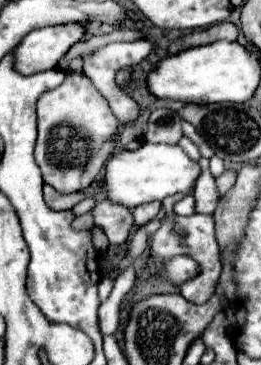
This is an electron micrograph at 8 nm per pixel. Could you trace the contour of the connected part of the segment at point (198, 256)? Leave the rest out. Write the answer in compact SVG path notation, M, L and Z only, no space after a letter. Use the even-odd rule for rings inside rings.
M194 214L194 216L172 216L162 218L160 228L148 238L150 246L150 262L152 264L166 264L166 260L172 260L174 256L190 256L198 262L198 276L194 280L186 280L182 288L178 288L178 294L194 304L204 304L214 294L214 284L220 278L222 262L220 262L220 248L216 244L214 236L214 218L210 214Z

